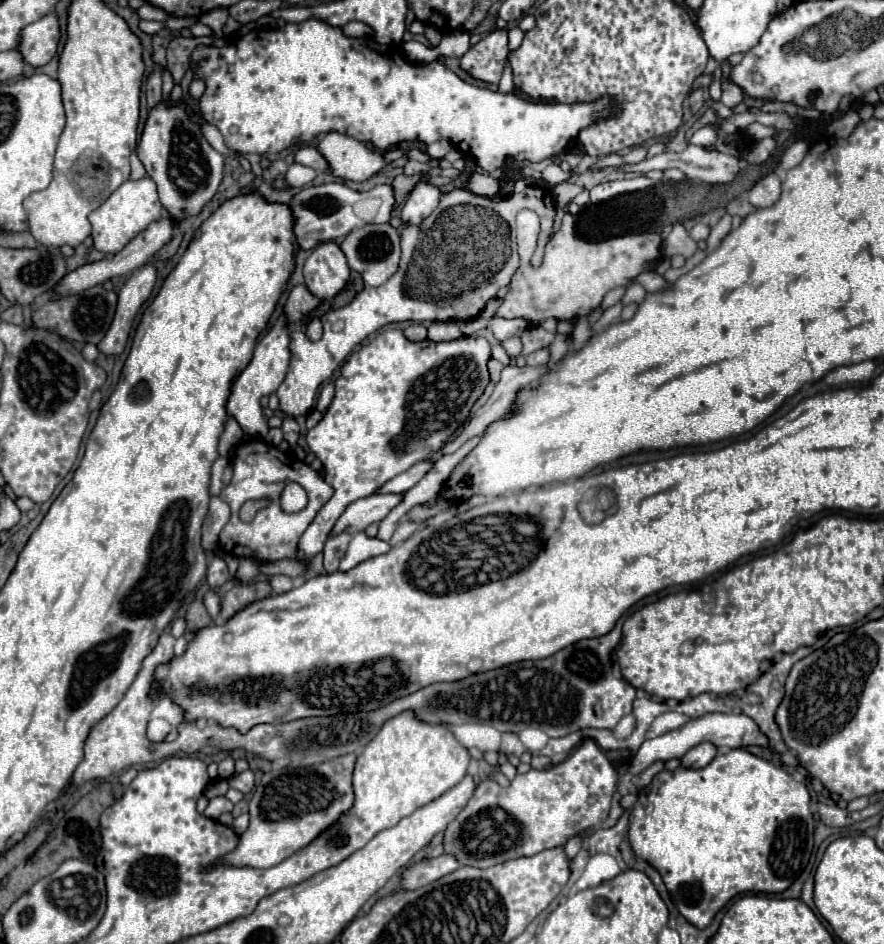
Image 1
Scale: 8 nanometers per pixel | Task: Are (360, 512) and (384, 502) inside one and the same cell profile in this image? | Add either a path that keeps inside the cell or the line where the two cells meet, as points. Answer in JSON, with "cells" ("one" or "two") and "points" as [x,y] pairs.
{"cells":"one","points":[[369,504]]}

